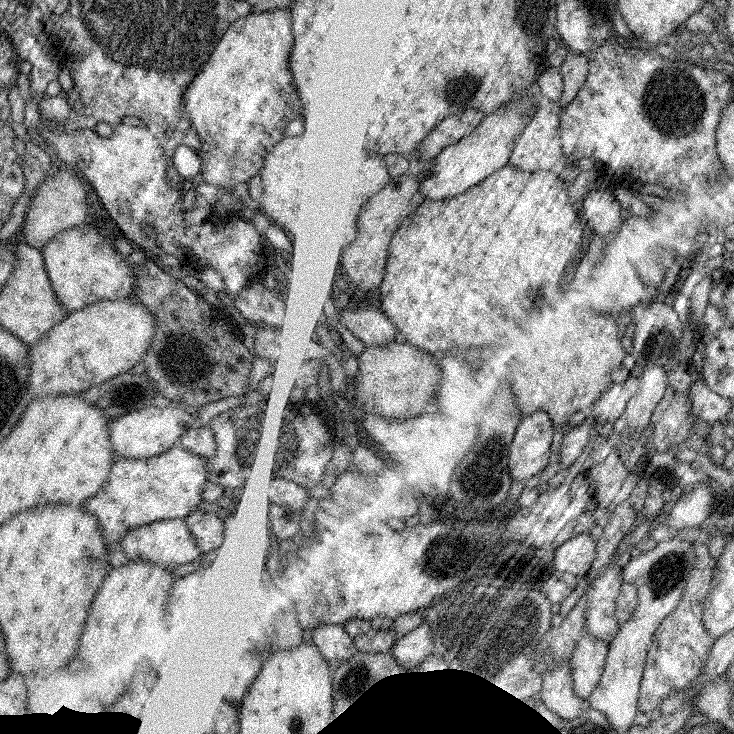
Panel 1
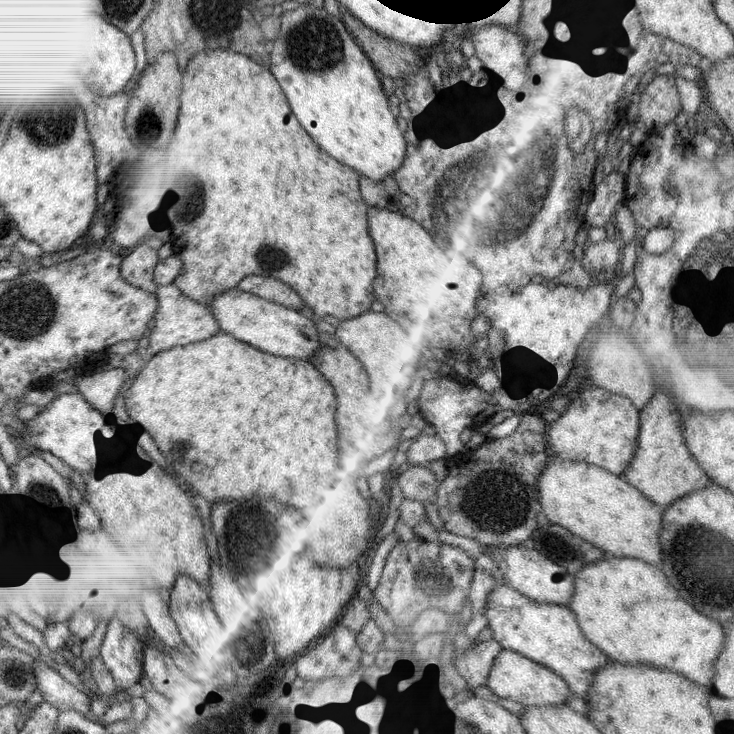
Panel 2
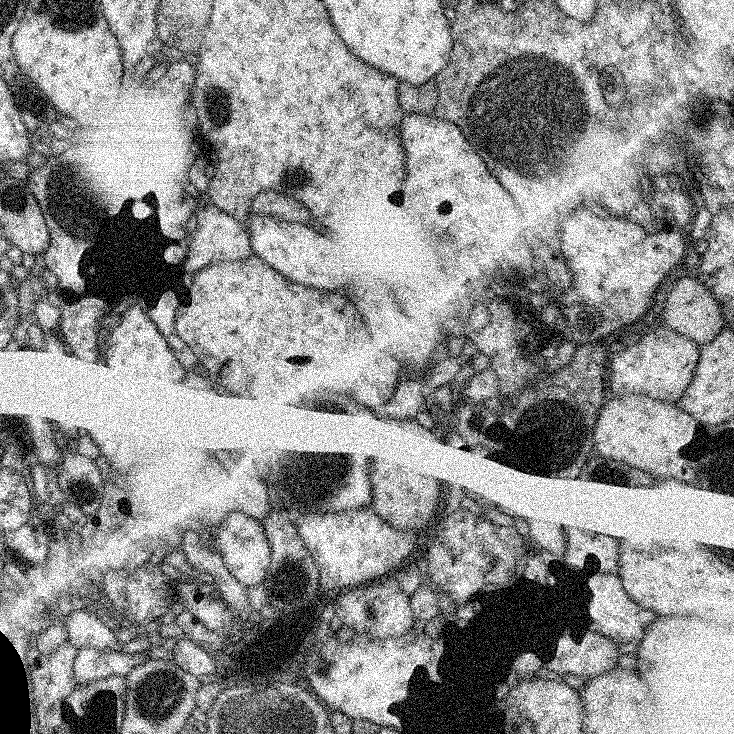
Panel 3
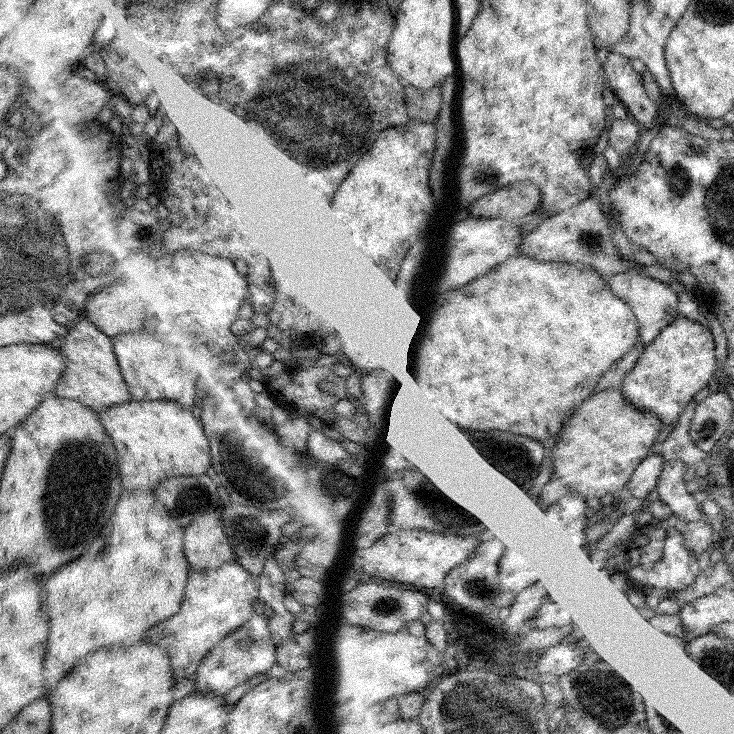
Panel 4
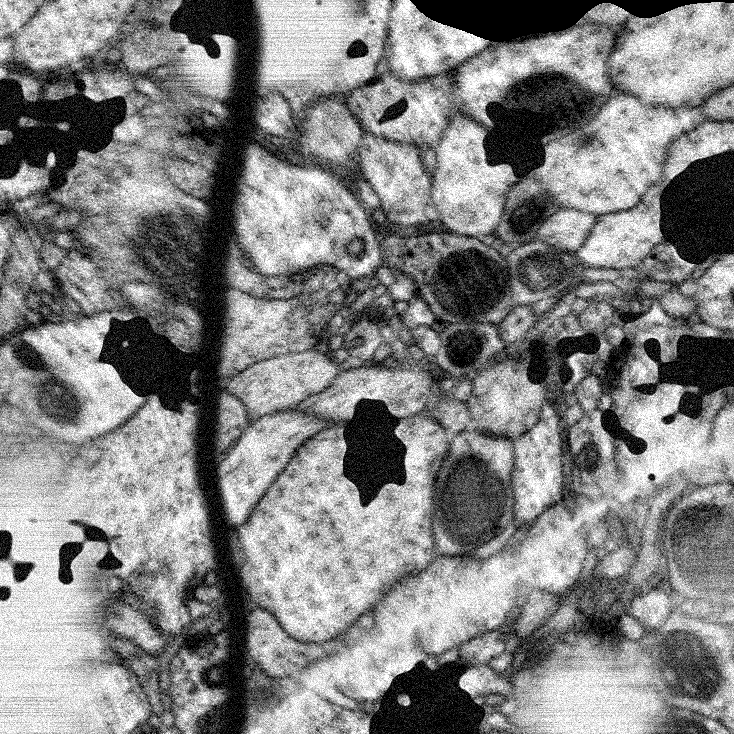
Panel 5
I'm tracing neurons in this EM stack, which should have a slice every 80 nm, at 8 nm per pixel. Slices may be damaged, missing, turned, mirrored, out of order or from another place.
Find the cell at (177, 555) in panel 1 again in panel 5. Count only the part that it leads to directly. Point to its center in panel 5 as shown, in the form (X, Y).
(672, 261)

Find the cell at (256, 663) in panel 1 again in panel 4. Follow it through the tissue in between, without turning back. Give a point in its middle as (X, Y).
(281, 713)

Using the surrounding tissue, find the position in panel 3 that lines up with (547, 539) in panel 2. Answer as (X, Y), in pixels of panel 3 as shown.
(593, 469)

